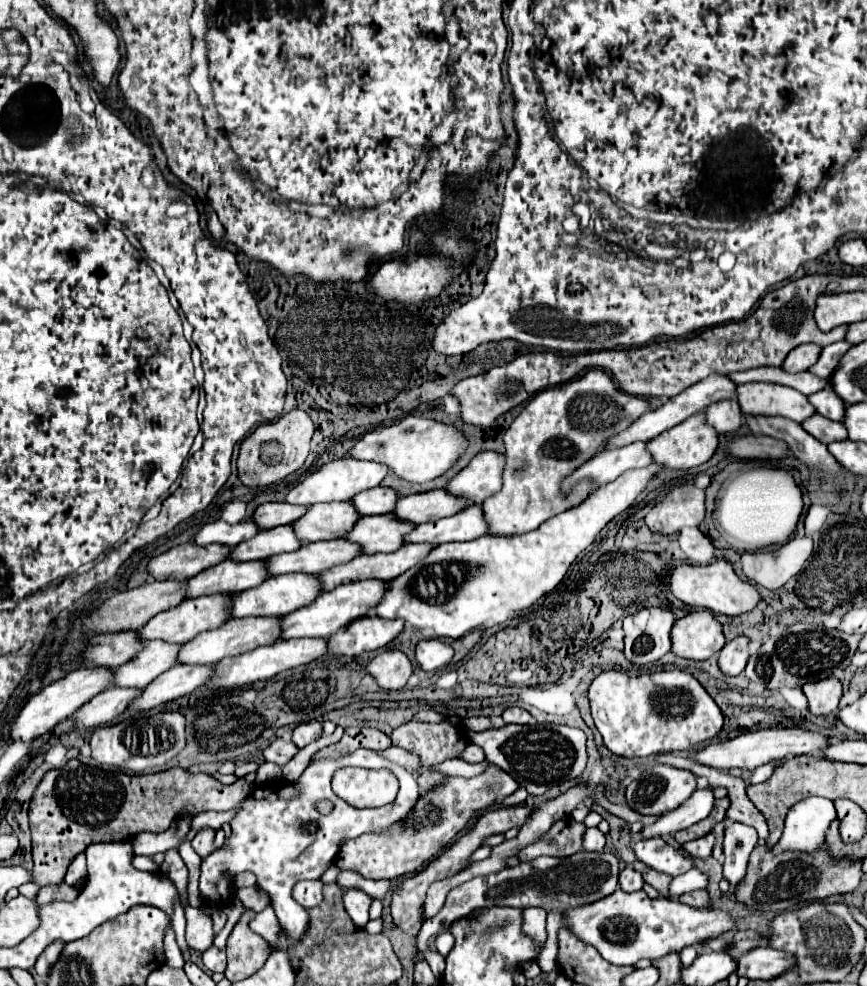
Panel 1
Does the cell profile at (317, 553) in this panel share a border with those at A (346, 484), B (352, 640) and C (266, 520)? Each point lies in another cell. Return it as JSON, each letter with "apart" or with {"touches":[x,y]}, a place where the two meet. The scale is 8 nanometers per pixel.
{"A":"apart","B":"apart","C":"apart"}

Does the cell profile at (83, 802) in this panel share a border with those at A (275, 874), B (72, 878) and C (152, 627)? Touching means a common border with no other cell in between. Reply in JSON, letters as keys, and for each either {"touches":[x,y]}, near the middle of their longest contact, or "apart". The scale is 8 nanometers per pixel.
{"A":{"touches":[246,798]},"B":{"touches":[69,864]},"C":"apart"}

